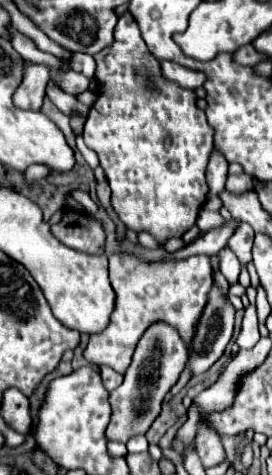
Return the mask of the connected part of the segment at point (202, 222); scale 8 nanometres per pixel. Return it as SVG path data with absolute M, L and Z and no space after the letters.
M201 209L199 213L199 219L197 219L197 227L201 231L213 231L213 229L219 229L221 225L225 225L227 221L221 217L221 213L217 211L209 211L209 209Z

